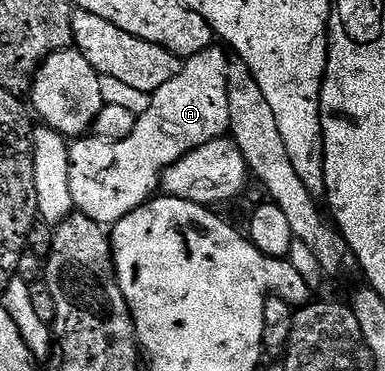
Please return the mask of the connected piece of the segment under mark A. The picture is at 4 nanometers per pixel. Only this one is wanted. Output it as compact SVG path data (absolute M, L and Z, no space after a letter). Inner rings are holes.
M210 46L199 54L188 57L182 63L179 74L171 82L163 82L159 90L152 93L147 112L136 117L133 132L122 140L102 138L77 138L69 144L69 193L76 211L96 224L112 226L127 214L142 208L154 199L161 183L161 175L179 158L191 150L212 140L222 139L229 132L229 103L227 102L227 70L230 57L221 46Z

